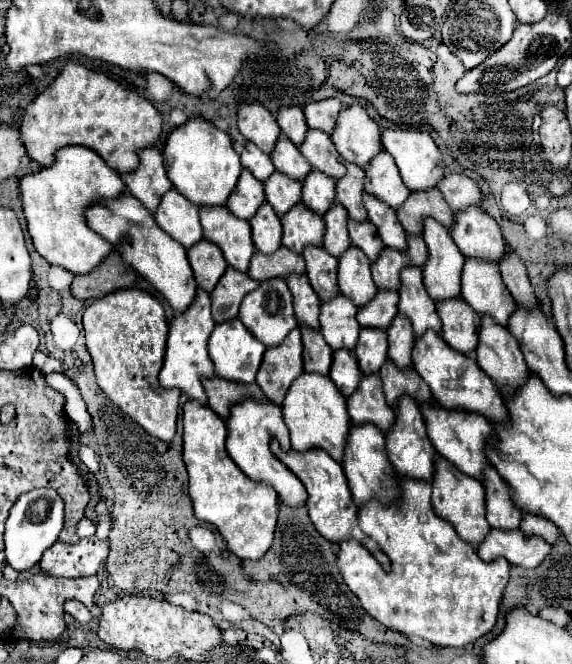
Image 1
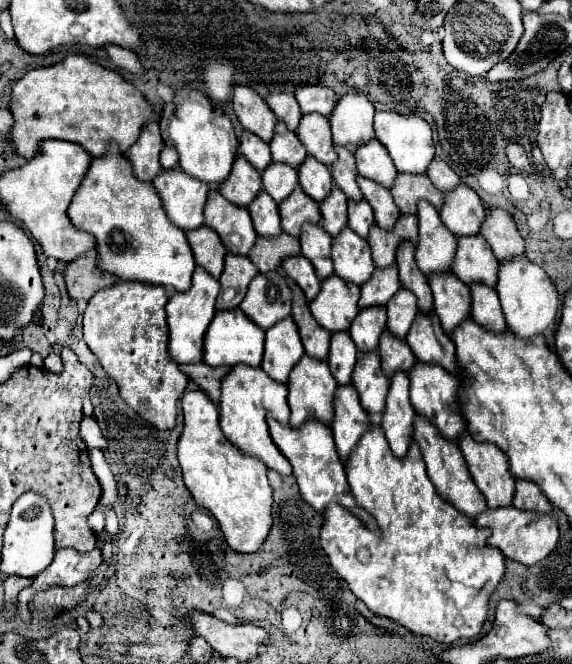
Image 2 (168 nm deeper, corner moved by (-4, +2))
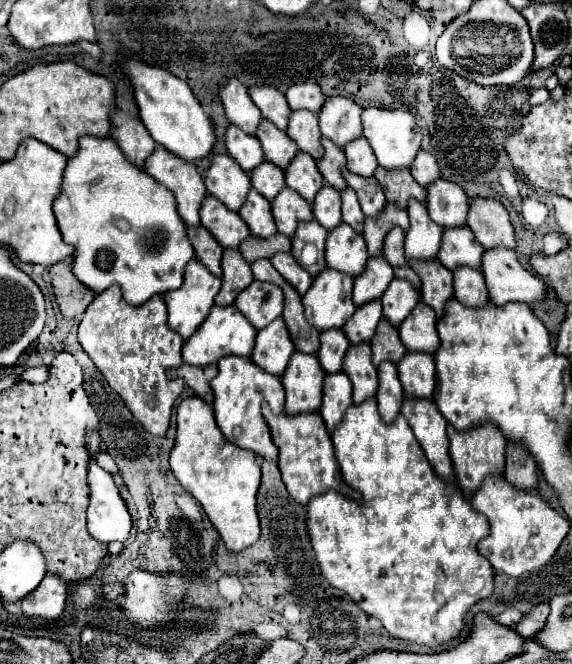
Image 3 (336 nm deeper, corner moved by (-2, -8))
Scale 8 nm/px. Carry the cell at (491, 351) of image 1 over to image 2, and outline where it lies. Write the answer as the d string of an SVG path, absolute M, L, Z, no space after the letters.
M474 286L472 292L472 318L484 330L494 334L504 334L508 324L504 320L498 294L494 290L486 290L486 286Z

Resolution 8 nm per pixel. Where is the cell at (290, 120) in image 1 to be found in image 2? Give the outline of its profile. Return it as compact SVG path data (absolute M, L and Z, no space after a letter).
M270 94L266 98L266 102L272 108L272 112L276 114L276 118L282 120L288 126L288 130L296 132L300 118L302 118L302 110L300 110L296 98L292 94Z

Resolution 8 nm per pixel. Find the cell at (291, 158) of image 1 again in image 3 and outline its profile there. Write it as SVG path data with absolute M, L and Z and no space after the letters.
M264 118L260 120L256 138L262 144L264 158L276 164L278 168L286 168L286 164L290 164L290 160L298 154L296 142L292 142L286 132L280 132L270 120L264 120Z

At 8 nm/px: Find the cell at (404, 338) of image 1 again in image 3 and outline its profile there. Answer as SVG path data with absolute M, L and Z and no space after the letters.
M394 278L392 284L388 284L384 296L380 298L384 308L384 318L388 318L390 324L400 326L400 322L408 316L408 312L412 312L418 300L420 294L416 288L412 288L412 284L408 284L408 280Z

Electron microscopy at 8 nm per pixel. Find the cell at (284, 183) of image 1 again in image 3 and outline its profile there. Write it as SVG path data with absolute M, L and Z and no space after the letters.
M264 160L260 166L250 170L250 182L260 194L266 196L266 200L272 200L286 186L284 172L268 160Z

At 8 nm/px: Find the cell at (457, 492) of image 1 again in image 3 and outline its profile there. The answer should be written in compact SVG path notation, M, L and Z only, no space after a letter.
M404 396L400 412L412 426L414 436L420 442L436 474L454 482L452 462L448 456L448 438L446 438L448 422L440 414L438 406L432 400L416 400L414 396Z

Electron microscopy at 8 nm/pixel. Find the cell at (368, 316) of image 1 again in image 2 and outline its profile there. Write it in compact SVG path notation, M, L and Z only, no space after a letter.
M390 268L390 270L374 270L370 282L366 282L366 286L362 286L362 296L358 302L358 308L372 308L372 306L386 306L394 294L400 290L400 282L398 282L398 268Z

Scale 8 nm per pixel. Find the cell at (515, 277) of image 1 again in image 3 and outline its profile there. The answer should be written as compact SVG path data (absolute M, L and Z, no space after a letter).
M470 198L470 210L466 218L466 226L474 232L476 240L484 248L506 246L514 248L514 228L510 224L510 216L506 208L494 198Z

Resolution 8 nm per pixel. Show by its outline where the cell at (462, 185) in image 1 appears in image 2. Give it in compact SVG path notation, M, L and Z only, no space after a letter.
M434 160L434 162L430 164L430 170L426 172L426 176L428 176L428 178L434 182L434 186L436 186L440 192L444 192L444 194L462 184L460 176L458 176L444 160Z

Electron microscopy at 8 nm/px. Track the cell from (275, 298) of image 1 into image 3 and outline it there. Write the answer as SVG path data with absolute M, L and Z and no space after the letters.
M254 280L238 294L234 306L252 322L256 330L260 330L282 314L282 302L282 290L276 284Z

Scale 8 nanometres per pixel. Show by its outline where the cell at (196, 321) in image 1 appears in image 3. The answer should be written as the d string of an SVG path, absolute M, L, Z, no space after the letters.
M192 258L186 264L182 286L178 290L172 290L172 292L164 294L164 300L166 300L166 306L168 306L168 326L172 330L176 330L184 340L188 340L192 336L192 332L208 316L210 308L214 306L214 296L218 294L218 290L220 290L220 278L216 278L204 264L200 264L196 258Z

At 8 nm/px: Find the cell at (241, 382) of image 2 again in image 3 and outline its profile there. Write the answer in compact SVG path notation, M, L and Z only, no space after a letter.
M224 356L218 360L218 376L210 382L214 392L214 416L222 430L222 434L236 446L242 446L246 450L252 450L254 454L260 454L268 460L276 460L278 448L272 442L270 426L266 424L260 404L266 398L270 402L270 408L280 414L284 410L284 388L280 378L274 374L264 372L260 366L256 366L250 358L242 356Z

